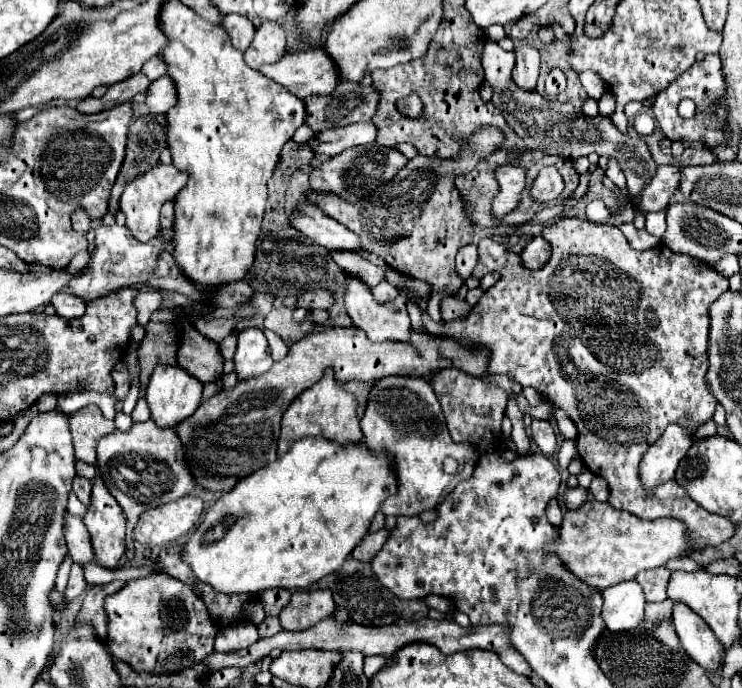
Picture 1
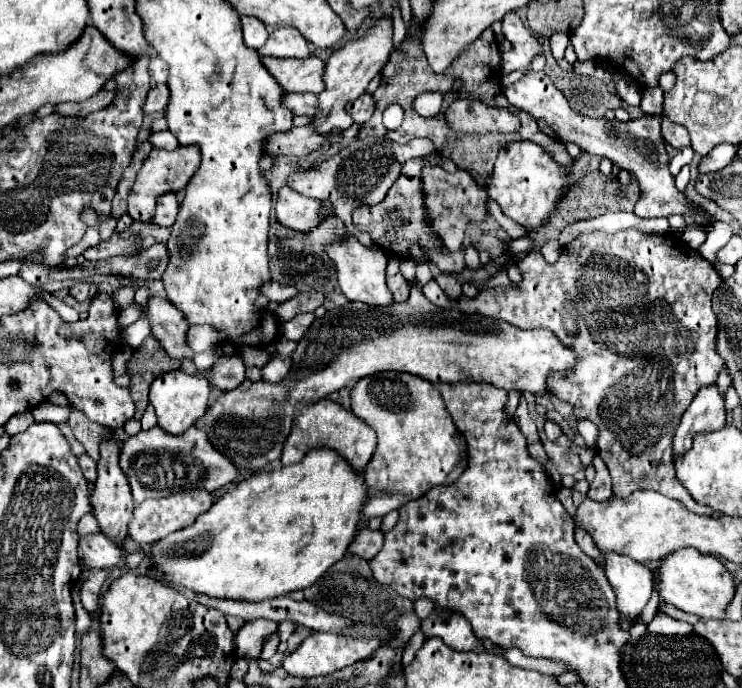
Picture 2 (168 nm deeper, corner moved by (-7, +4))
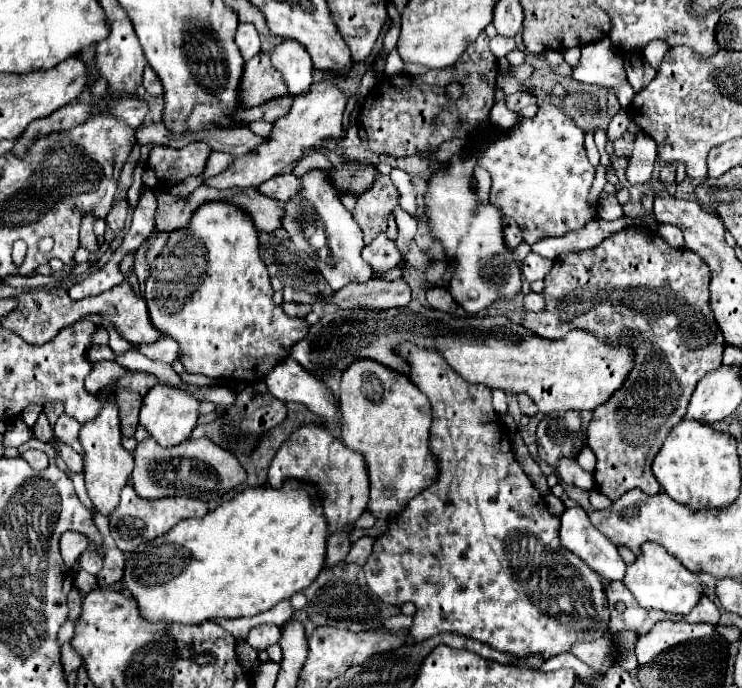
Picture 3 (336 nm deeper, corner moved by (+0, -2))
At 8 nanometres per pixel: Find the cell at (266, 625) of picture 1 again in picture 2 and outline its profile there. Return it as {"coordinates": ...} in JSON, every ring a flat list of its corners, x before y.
{"coordinates":[[274,633,263,646,262,659,269,660,277,652,279,643,278,633]]}

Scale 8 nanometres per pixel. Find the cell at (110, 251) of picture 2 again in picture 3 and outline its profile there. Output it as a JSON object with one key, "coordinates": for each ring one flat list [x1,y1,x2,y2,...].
{"coordinates":[[85,215,83,221,81,221,81,247,87,247,89,251,95,251,99,245,97,245,97,237,93,233,93,223,97,219,93,215]]}

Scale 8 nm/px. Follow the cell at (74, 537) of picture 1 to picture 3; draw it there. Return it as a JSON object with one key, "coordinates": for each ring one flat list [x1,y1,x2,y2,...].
{"coordinates":[[85,551,81,557,79,557,79,563,83,569,89,569,91,575,97,575,103,567,103,557,97,555,97,551]]}

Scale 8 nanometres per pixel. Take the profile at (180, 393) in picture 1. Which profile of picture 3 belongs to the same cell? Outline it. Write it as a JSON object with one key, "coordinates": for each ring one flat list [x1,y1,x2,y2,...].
{"coordinates":[[155,385,143,399,141,413,139,413,139,425,143,425,159,445,175,447,183,443,185,439,189,439,197,423,197,417,199,417,199,401,195,397,187,395,185,391,173,389,173,387]]}

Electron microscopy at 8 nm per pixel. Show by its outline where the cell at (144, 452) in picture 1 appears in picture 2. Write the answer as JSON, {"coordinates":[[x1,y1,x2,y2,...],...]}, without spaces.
{"coordinates":[[158,425,148,431,140,431,122,443,120,469,128,477,136,503,142,503,144,499,160,499,184,489,206,489,212,493,232,483,238,475,238,469,212,449,204,431,190,427,182,435,172,435]]}

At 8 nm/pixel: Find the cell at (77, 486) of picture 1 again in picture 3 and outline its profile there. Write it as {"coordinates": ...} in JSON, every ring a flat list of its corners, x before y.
{"coordinates":[[59,443,59,453,61,453,63,461,67,463,67,467,69,467,73,473,81,473,81,471,83,471,83,457,81,457,75,449,71,449,71,447,65,445,65,443]]}

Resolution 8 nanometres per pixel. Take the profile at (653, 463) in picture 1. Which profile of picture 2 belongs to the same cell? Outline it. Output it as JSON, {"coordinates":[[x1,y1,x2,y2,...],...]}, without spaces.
{"coordinates":[[716,385,700,389,700,393,696,393,696,397,692,399,690,407,684,411,680,425,676,427,672,441,674,457,686,453,692,447,696,435,706,435,722,429,724,421,726,421,724,397,718,393]]}

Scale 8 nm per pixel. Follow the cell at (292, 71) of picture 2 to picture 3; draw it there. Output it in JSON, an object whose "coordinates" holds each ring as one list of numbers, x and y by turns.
{"coordinates":[[259,53,243,67,239,103,241,107,257,107,277,95,287,95,285,83,281,83,281,77,273,71,269,55]]}

